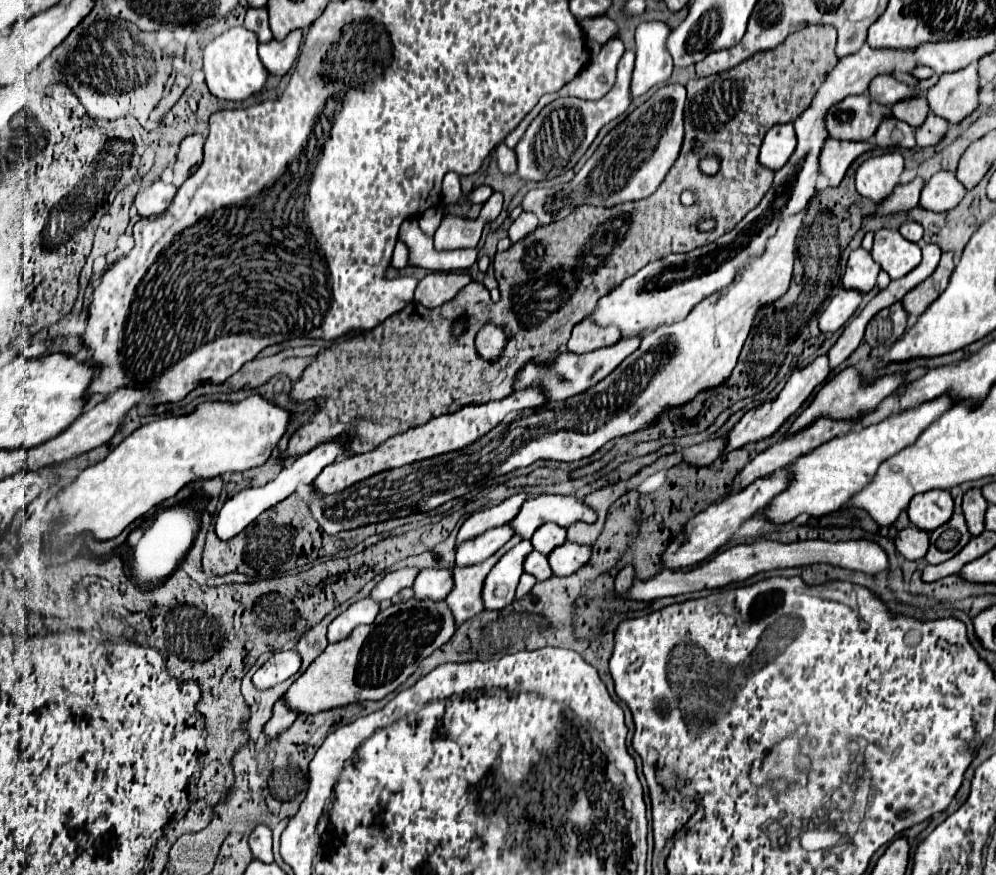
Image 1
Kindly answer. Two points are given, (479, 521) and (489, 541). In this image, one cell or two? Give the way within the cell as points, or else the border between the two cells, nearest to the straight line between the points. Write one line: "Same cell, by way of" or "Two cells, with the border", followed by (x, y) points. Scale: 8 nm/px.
Two cells, with the border (457, 547), (492, 528), (508, 525)

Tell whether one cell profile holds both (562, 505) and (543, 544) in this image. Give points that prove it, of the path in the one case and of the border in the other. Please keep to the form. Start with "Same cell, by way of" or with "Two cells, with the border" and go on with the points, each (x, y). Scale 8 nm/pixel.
Two cells, with the border (530, 540), (532, 539), (534, 532), (540, 526), (542, 526), (542, 524), (554, 523), (558, 526), (563, 526), (566, 529)

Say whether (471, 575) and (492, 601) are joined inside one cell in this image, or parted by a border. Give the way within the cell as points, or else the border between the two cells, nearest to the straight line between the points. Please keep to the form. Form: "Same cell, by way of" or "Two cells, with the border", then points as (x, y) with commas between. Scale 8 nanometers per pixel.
Two cells, with the border (483, 610), (481, 591), (486, 576), (493, 569), (494, 564), (523, 539)

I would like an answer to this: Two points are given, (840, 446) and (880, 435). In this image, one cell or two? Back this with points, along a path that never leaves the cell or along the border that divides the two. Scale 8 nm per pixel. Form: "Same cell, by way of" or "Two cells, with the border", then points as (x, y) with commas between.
Same cell, by way of (861, 439)

